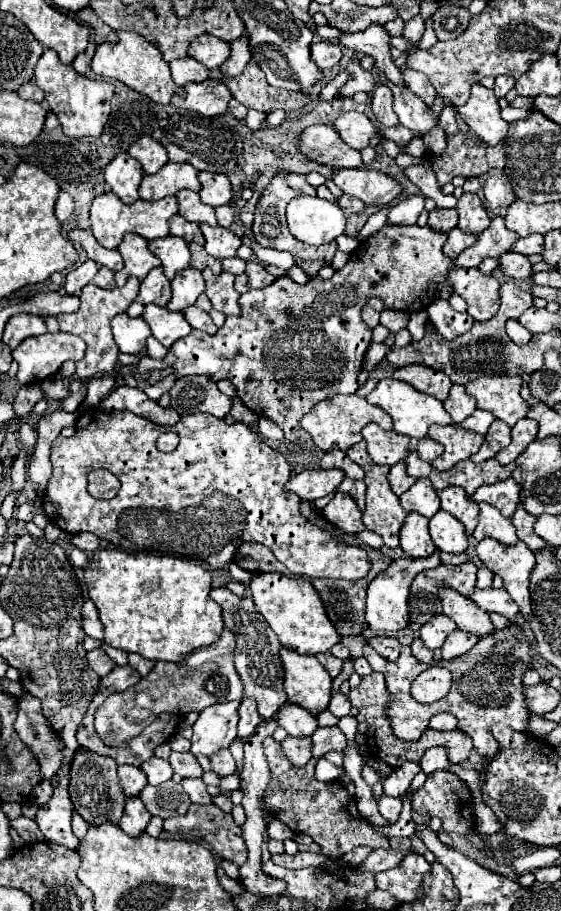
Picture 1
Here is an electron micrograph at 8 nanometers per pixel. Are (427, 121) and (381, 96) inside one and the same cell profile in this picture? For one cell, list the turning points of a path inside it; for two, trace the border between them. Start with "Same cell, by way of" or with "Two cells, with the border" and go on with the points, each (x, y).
Two cells, with the border (380, 84), (385, 85), (386, 87), (389, 87), (392, 90), (393, 108), (396, 112), (396, 115), (398, 116), (399, 124)

